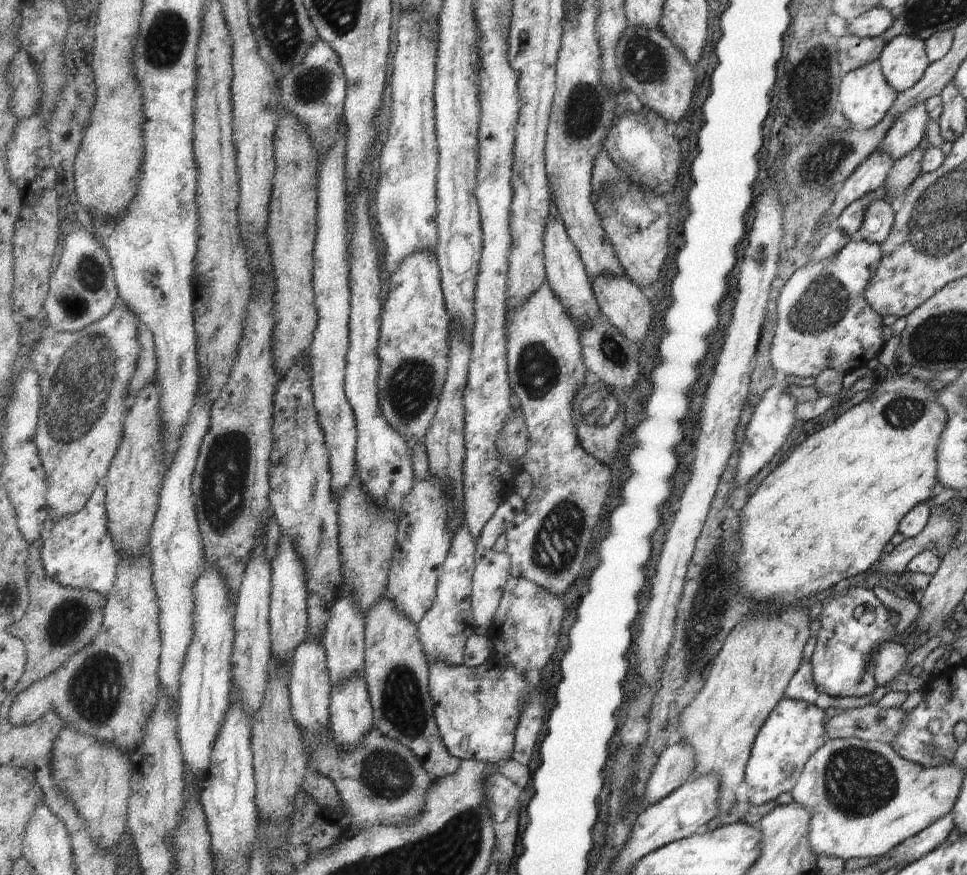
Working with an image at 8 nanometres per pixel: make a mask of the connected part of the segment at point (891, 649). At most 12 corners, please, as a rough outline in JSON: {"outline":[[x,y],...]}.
{"outline":[[892,641],[877,644],[873,678],[882,689],[903,668],[909,648]]}

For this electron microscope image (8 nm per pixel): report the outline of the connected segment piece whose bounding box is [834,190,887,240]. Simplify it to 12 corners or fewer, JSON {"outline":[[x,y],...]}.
{"outline":[[881,190],[867,192],[847,204],[834,227],[856,238],[871,199],[887,201]]}

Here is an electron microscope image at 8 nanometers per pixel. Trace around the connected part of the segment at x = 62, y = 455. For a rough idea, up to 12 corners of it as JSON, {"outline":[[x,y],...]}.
{"outline":[[125,305],[31,346],[49,521],[112,467],[143,344]]}

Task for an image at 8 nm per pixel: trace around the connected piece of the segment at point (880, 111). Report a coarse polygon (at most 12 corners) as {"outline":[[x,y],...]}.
{"outline":[[878,61],[840,76],[839,110],[855,128],[875,126],[897,92]]}

